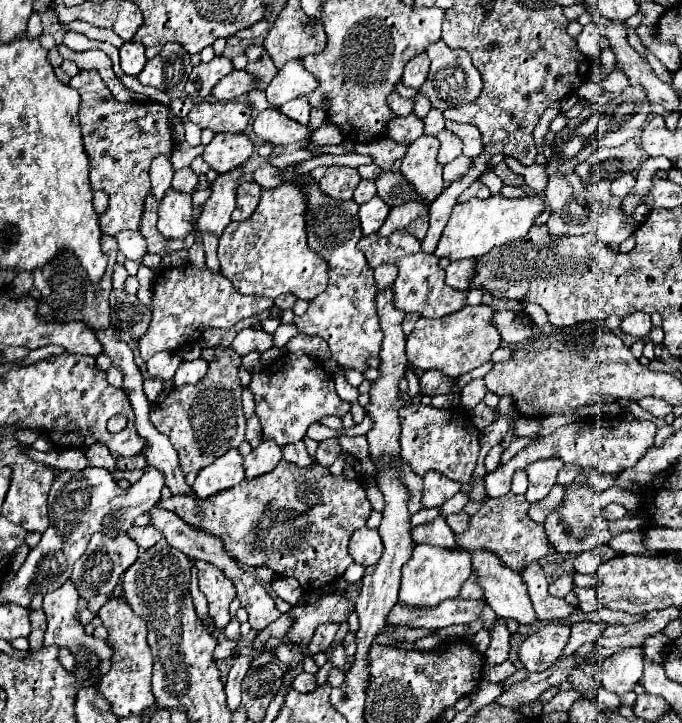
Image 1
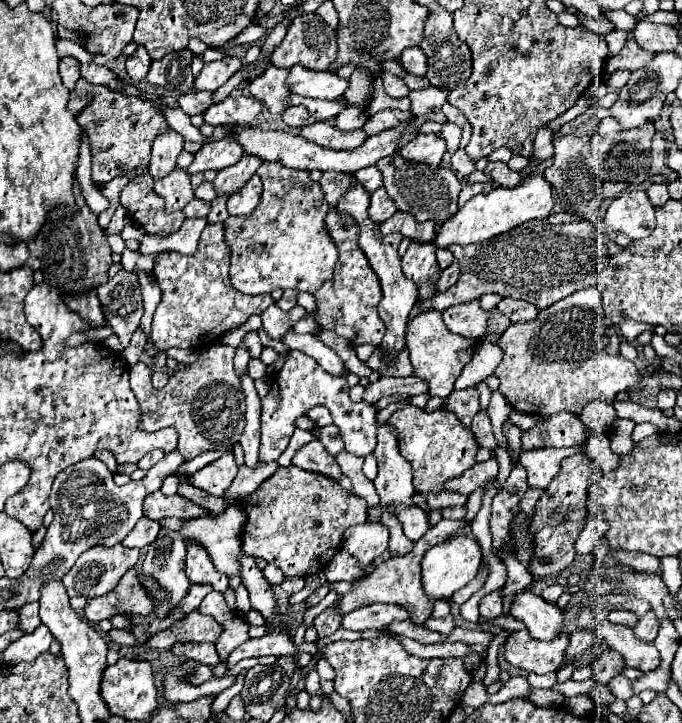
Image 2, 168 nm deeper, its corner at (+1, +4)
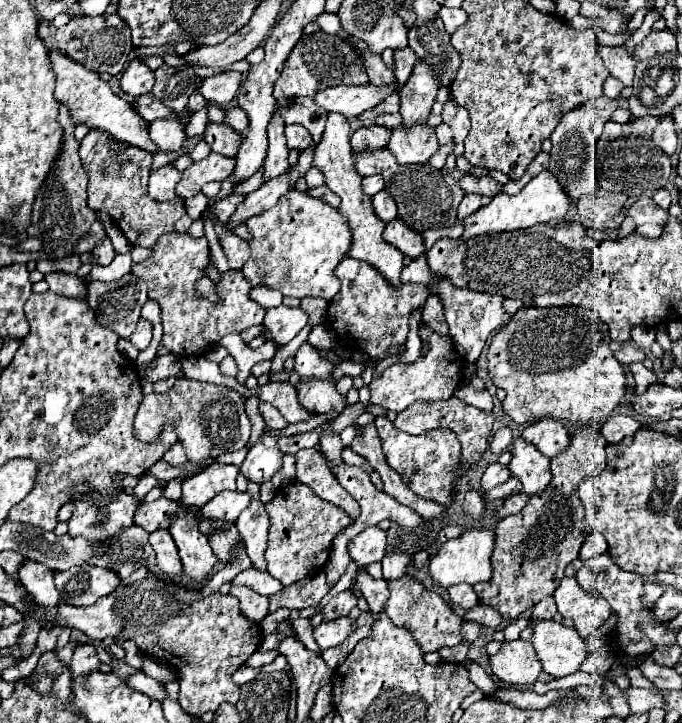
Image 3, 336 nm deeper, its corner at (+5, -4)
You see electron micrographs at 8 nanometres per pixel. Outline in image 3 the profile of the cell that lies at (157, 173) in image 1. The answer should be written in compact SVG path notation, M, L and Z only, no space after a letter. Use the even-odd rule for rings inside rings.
M155 120L149 124L149 136L161 152L177 152L185 140L185 130L177 120Z

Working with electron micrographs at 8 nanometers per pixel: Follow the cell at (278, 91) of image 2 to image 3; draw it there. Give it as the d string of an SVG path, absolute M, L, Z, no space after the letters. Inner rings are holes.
M311 98L291 100L291 104L287 104L287 108L277 104L277 110L283 116L285 124L301 124L311 132L315 144L321 140L327 112L323 108L319 108Z

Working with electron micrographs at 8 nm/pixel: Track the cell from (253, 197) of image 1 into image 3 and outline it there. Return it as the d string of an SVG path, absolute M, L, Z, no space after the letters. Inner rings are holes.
M231 194L231 196L215 202L215 204L213 204L213 212L217 214L217 218L219 218L223 224L227 224L227 220L233 216L235 208L237 208L243 200L245 200L245 196L235 196L235 194Z

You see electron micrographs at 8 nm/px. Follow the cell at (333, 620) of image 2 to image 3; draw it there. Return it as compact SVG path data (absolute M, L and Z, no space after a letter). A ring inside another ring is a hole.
M351 590L339 592L335 598L329 600L329 604L323 608L323 622L333 620L333 618L343 618L351 612L351 608L357 606L357 598Z

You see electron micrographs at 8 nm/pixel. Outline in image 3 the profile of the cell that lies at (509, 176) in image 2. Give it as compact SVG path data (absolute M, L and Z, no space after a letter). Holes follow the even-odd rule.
M465 174L465 176L461 176L459 184L465 192L475 192L475 194L485 194L485 196L497 196L503 188L491 176L469 176L469 174Z

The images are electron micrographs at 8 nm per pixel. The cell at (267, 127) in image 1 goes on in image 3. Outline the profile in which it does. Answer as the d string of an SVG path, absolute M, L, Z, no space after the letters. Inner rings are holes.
M379 148L375 152L353 152L355 170L361 176L381 174L385 180L385 190L391 192L391 198L397 202L399 218L417 234L423 234L431 228L453 226L457 220L457 206L461 204L465 192L459 188L459 182L447 170L435 170L429 164L397 164L389 148Z

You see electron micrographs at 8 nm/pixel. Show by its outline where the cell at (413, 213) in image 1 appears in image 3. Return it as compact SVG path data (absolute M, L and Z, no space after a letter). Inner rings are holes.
M399 218L387 222L387 226L383 230L383 240L393 244L395 248L399 248L403 254L407 254L411 258L417 258L425 252L423 238L419 234L415 234L411 228L407 228L407 224L403 224L403 220L399 220Z

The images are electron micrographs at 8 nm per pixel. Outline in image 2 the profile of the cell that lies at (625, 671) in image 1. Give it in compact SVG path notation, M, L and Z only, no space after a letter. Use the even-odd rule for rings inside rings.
M649 610L639 622L637 622L637 626L633 628L633 632L635 632L635 636L639 636L641 640L655 640L655 636L657 636L657 632L659 632L659 626L661 626L661 618L653 612L653 610Z

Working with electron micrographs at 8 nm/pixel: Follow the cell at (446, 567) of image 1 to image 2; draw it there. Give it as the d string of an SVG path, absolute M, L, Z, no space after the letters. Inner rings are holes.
M465 534L451 536L449 540L427 550L421 566L423 566L425 592L433 598L451 598L455 590L463 588L467 582L471 582L477 576L481 566L481 546L471 536L465 536Z

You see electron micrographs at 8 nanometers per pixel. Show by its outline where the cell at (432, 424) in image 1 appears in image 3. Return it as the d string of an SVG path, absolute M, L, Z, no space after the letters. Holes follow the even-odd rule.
M387 416L375 418L375 426L383 444L383 454L387 464L401 476L401 480L421 498L431 500L441 506L451 506L455 502L453 486L463 476L461 468L461 444L451 430L429 430L419 436L411 436L393 426Z

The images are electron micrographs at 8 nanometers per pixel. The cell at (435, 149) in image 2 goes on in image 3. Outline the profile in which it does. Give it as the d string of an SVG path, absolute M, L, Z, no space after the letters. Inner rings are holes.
M415 126L411 132L395 128L387 148L399 164L425 164L439 150L439 142L431 126Z

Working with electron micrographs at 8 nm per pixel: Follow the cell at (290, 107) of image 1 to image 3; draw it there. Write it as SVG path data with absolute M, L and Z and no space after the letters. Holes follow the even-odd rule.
M299 124L285 126L285 138L287 138L287 146L293 148L293 150L305 150L305 148L309 148L313 144L311 134Z

